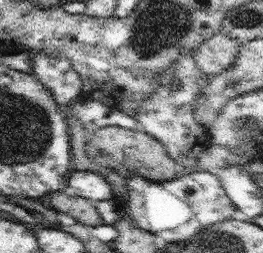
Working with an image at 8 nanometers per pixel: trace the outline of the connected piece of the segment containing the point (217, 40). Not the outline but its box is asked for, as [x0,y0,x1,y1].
[193,30,239,77]

